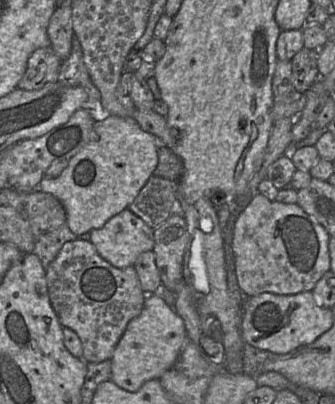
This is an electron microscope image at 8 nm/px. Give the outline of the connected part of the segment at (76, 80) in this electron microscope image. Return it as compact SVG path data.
M78 37L72 38L72 50L69 58L62 62L58 81L66 86L83 87L89 98L101 100L101 92L93 83L85 65L83 49Z

